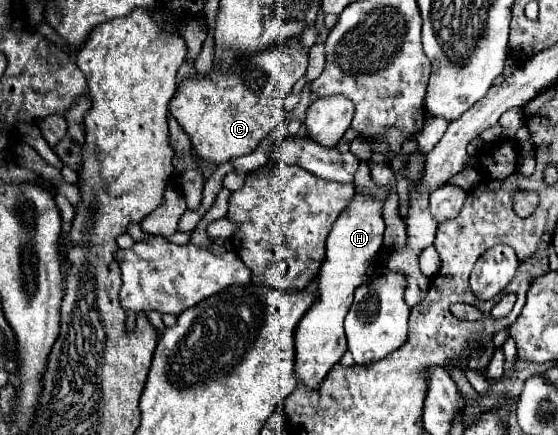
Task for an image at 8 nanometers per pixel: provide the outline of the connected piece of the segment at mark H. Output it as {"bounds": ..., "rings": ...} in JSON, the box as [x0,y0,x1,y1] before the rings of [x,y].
{"bounds":[295,188,385,390],"rings":[[[355,188],[355,196],[351,204],[337,218],[327,238],[327,254],[319,270],[319,288],[317,288],[319,300],[315,302],[315,306],[311,306],[311,310],[307,312],[307,316],[303,316],[303,320],[295,330],[295,352],[297,352],[295,378],[307,390],[319,388],[323,378],[329,374],[329,370],[335,364],[339,364],[341,356],[347,350],[343,320],[351,308],[355,288],[361,286],[367,280],[367,276],[375,272],[375,266],[373,266],[377,258],[375,254],[383,246],[383,232],[385,232],[381,208],[383,208],[381,200]]]}

